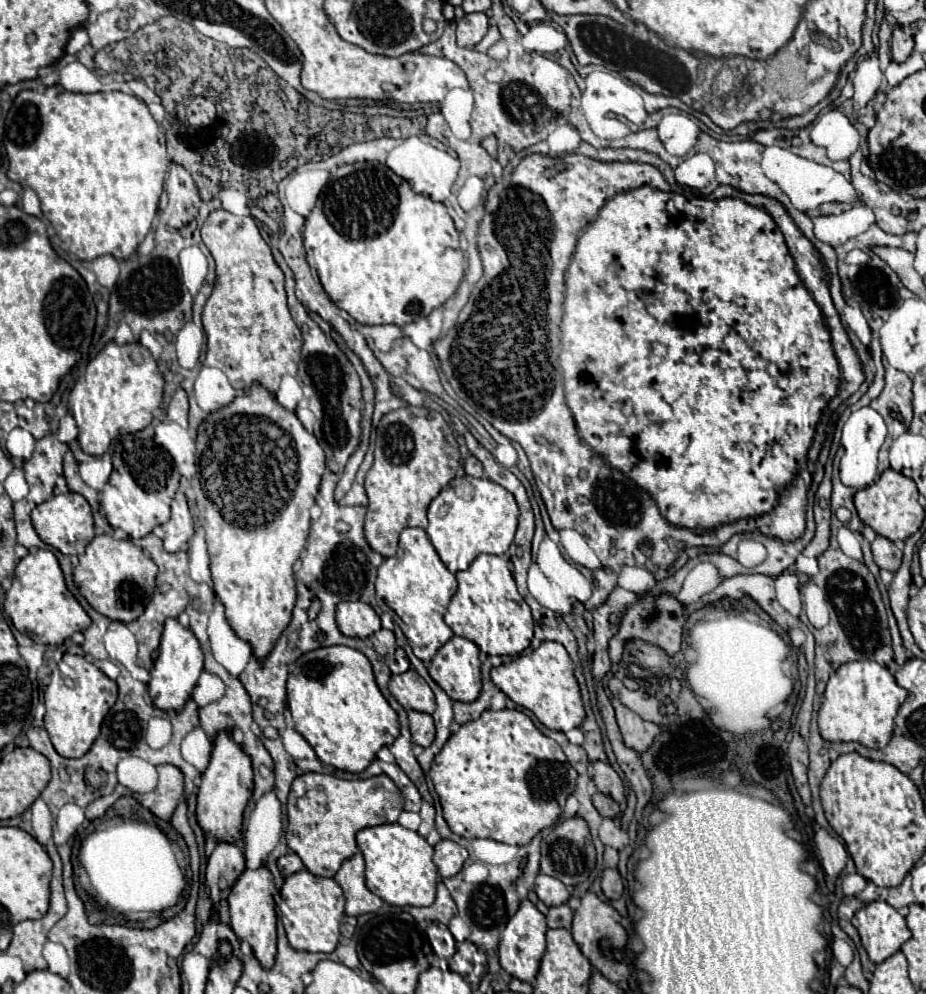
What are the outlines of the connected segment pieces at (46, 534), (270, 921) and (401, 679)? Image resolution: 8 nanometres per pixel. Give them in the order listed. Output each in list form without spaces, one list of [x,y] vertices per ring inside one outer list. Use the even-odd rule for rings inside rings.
[[[62,493],[62,495],[56,495],[56,497],[40,503],[32,511],[32,525],[46,545],[58,549],[64,555],[82,555],[86,545],[96,535],[94,521],[92,521],[92,509],[90,509],[88,501],[78,493]]]
[[[260,867],[256,871],[246,869],[240,877],[238,883],[232,887],[230,897],[228,897],[228,907],[230,907],[230,927],[238,935],[238,939],[248,941],[258,963],[264,969],[272,969],[274,959],[276,959],[276,911],[274,911],[272,873],[266,867]]]
[[[408,669],[400,675],[392,675],[390,693],[404,709],[414,709],[422,713],[434,713],[436,709],[432,689],[414,669]]]

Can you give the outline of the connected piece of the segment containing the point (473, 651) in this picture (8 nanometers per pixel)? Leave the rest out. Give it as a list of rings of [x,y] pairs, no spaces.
[[[452,637],[428,663],[430,677],[448,693],[452,701],[472,703],[480,695],[482,675],[478,647],[464,639]]]

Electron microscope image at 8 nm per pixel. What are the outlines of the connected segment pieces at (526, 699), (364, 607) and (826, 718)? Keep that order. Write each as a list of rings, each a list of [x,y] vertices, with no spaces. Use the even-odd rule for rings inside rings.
[[[544,641],[530,655],[520,655],[514,661],[492,669],[494,685],[520,707],[530,709],[542,725],[552,731],[570,731],[584,721],[584,705],[580,699],[578,681],[574,677],[572,661],[560,643]]]
[[[342,601],[336,607],[338,629],[348,637],[370,637],[380,631],[380,617],[368,603],[362,601]]]
[[[850,661],[830,675],[824,691],[824,703],[818,711],[820,735],[826,741],[856,741],[864,747],[882,749],[888,745],[894,731],[894,717],[898,707],[906,699],[906,689],[902,689],[894,675],[874,663],[874,661]]]

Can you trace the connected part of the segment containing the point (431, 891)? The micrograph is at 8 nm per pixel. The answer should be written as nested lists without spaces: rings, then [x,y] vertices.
[[[384,823],[358,831],[356,843],[366,861],[366,887],[390,905],[424,907],[434,901],[438,871],[432,861],[434,849],[428,841],[398,823]]]

